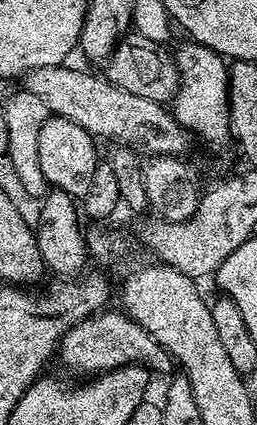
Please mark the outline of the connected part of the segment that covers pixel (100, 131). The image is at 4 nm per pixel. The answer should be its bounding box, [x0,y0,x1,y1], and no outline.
[25,64,192,157]

